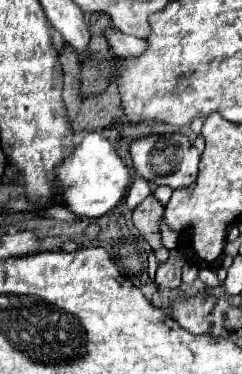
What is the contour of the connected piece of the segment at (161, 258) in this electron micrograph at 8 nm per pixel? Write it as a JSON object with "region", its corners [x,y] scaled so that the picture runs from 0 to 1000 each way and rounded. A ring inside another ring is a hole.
{"region":[[[612,524],[554,567],[545,567],[545,594],[554,610],[603,636],[603,647],[628,658],[653,701],[686,701],[702,674],[669,652],[669,626],[661,626],[661,588],[669,588],[678,551],[636,529]]]}

